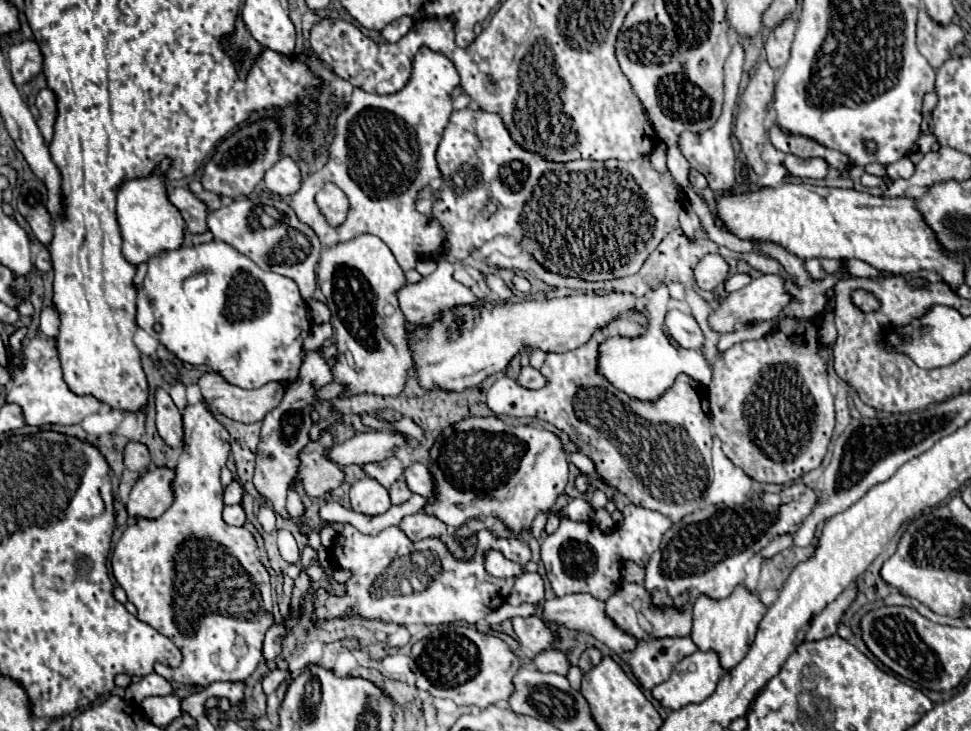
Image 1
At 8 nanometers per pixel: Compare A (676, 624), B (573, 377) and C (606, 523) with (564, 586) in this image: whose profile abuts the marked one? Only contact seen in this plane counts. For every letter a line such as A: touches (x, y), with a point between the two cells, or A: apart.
A: touches (614, 592)
B: touches (652, 510)
C: touches (602, 530)

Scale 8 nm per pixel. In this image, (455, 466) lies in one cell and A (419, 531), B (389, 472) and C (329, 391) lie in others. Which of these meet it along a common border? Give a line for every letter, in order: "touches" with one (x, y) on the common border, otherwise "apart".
A: touches (434, 516)
B: apart
C: apart

